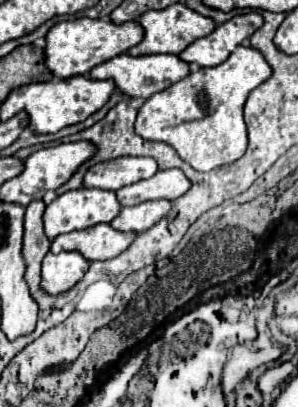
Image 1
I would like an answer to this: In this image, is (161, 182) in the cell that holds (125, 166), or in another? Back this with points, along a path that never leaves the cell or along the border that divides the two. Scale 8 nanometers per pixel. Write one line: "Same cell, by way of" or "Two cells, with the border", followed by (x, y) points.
Two cells, with the border (115, 192), (118, 189), (121, 189), (122, 187), (126, 187), (126, 185), (133, 185), (138, 181), (149, 179), (150, 177), (153, 177), (159, 170)

